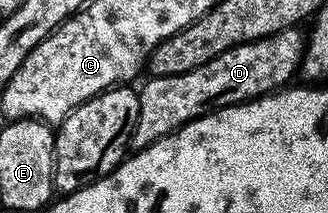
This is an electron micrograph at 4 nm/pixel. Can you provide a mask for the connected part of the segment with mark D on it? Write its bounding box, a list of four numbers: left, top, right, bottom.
[130,27,306,152]

